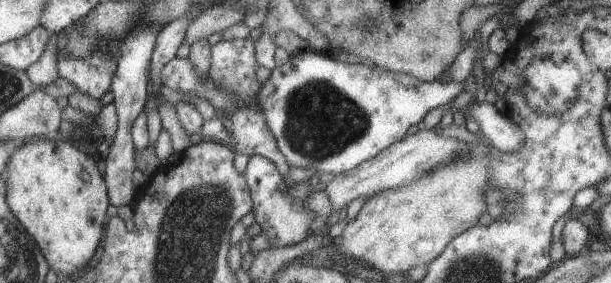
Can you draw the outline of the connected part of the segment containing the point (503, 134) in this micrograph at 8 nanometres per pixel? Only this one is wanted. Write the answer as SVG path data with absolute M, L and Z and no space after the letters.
M489 98L482 103L468 103L462 112L473 119L479 128L479 132L488 143L498 151L516 153L524 145L524 135L503 112L499 112Z

